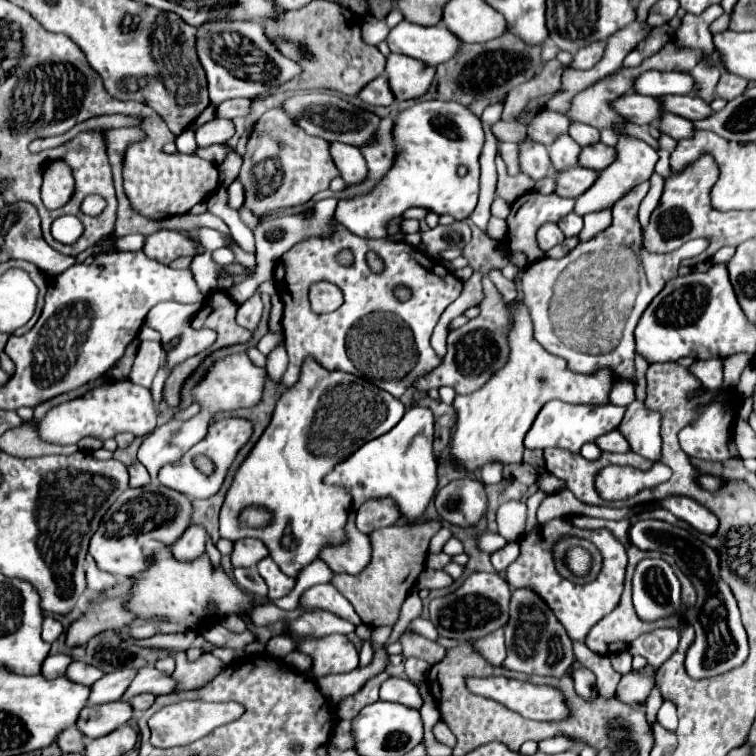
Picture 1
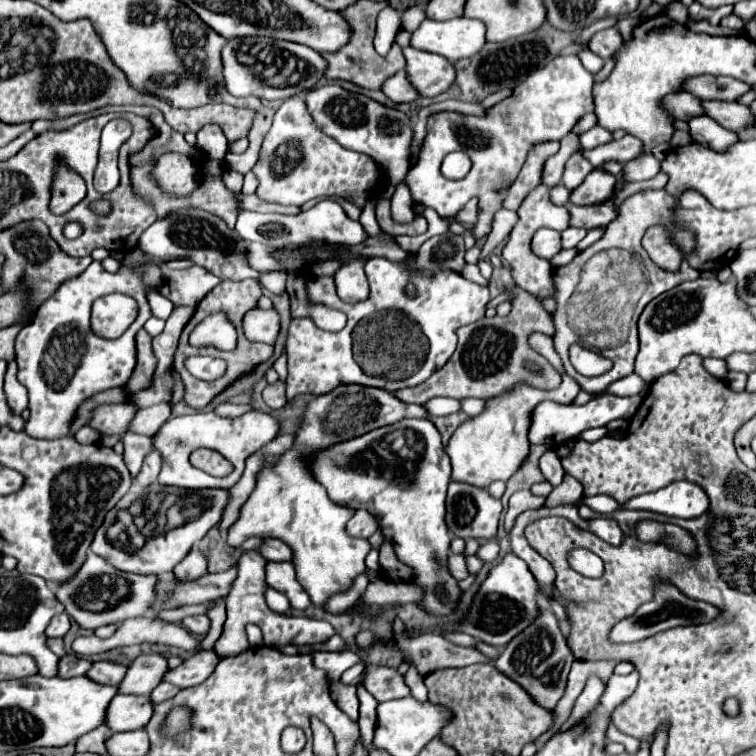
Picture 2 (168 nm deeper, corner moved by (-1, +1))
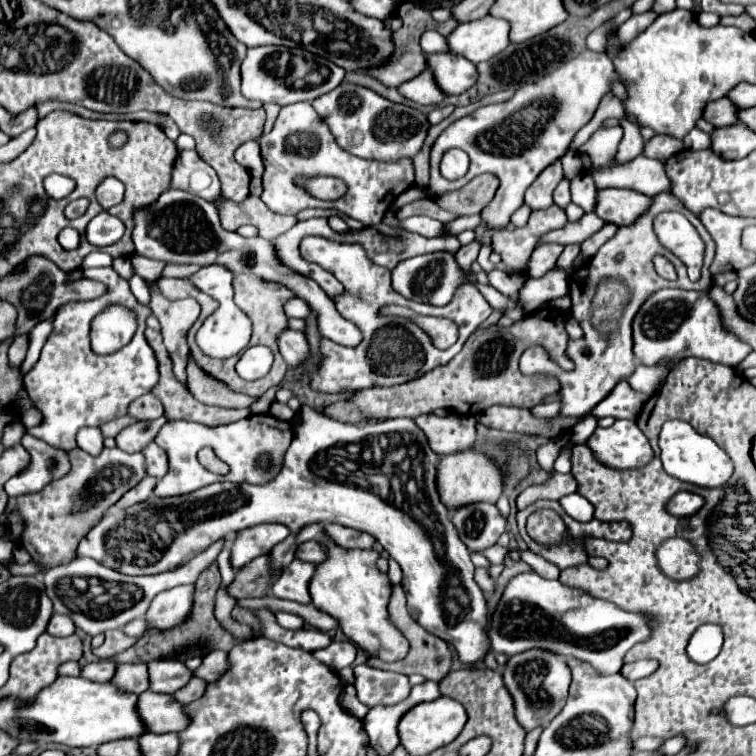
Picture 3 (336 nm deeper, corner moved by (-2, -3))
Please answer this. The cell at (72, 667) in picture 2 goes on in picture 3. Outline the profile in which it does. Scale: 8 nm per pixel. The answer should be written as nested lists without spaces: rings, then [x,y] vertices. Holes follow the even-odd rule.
[[[100,660],[100,662],[86,664],[86,666],[80,670],[80,676],[86,678],[86,680],[92,680],[92,682],[110,682],[110,678],[114,676],[114,668],[116,668],[114,662],[110,662],[110,660]]]

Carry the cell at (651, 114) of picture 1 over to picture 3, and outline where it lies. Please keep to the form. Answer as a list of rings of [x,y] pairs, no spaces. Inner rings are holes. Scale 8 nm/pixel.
[[[722,98],[722,100],[714,100],[714,102],[706,104],[702,110],[702,118],[706,122],[710,122],[712,126],[730,126],[730,124],[738,122],[736,112],[738,112],[738,108],[728,98]]]

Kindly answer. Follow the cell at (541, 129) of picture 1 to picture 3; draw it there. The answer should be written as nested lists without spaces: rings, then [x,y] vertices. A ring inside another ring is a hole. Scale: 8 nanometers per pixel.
[[[556,160],[554,164],[546,166],[542,174],[538,174],[534,184],[530,184],[530,188],[524,194],[524,204],[528,204],[532,210],[548,208],[552,204],[552,192],[560,180],[562,180],[562,166]]]

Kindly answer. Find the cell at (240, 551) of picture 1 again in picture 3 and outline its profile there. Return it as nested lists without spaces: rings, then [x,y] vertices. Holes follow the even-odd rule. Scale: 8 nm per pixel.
[[[310,540],[310,542],[302,542],[302,544],[298,546],[296,558],[318,564],[318,562],[324,560],[324,552],[322,552],[322,546],[318,544],[318,540]]]

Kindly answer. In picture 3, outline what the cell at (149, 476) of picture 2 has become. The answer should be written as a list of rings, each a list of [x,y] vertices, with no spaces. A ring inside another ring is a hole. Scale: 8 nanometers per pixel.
[[[146,476],[138,486],[134,486],[132,490],[128,490],[128,492],[120,498],[120,502],[118,502],[116,506],[118,506],[118,508],[128,508],[128,506],[132,506],[132,504],[138,504],[138,502],[148,500],[148,498],[152,496],[152,492],[154,492],[154,486],[156,486],[156,484],[156,478]]]

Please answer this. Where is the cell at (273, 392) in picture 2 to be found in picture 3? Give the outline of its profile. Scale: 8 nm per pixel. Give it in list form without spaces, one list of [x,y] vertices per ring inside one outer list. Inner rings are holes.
[[[274,402],[272,406],[270,406],[270,414],[274,416],[274,418],[278,418],[278,420],[286,420],[286,422],[290,422],[292,418],[294,418],[294,410],[290,410],[286,404],[282,404],[282,402]]]

